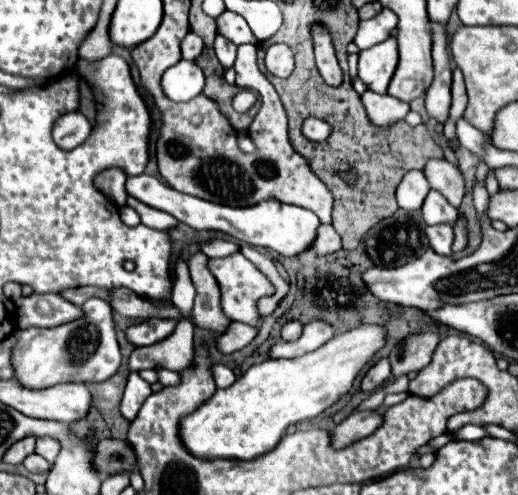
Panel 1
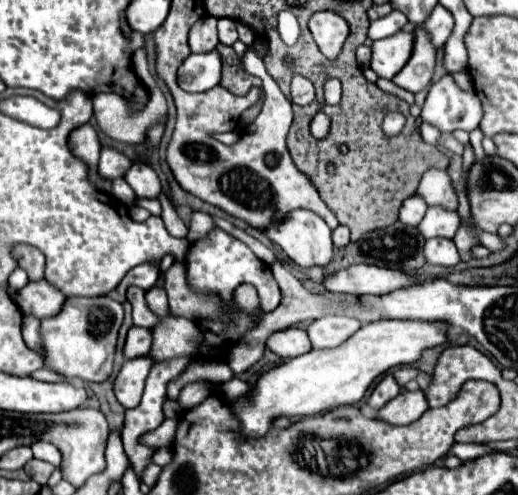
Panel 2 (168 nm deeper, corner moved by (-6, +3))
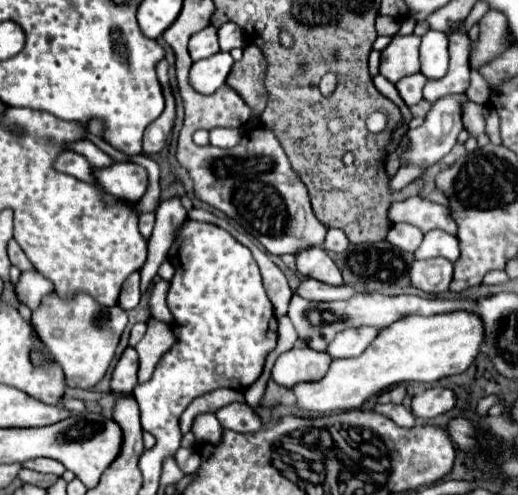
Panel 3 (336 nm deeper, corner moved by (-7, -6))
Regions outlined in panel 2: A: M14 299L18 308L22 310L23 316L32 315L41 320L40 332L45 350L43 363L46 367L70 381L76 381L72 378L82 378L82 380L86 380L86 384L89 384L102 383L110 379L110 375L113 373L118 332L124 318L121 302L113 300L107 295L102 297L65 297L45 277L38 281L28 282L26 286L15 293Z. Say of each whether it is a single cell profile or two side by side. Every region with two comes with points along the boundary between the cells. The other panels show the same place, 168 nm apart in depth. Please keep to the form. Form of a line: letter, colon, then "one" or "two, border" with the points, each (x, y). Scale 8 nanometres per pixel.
A: two, border (66, 297), (55, 314), (45, 317), (41, 321)

